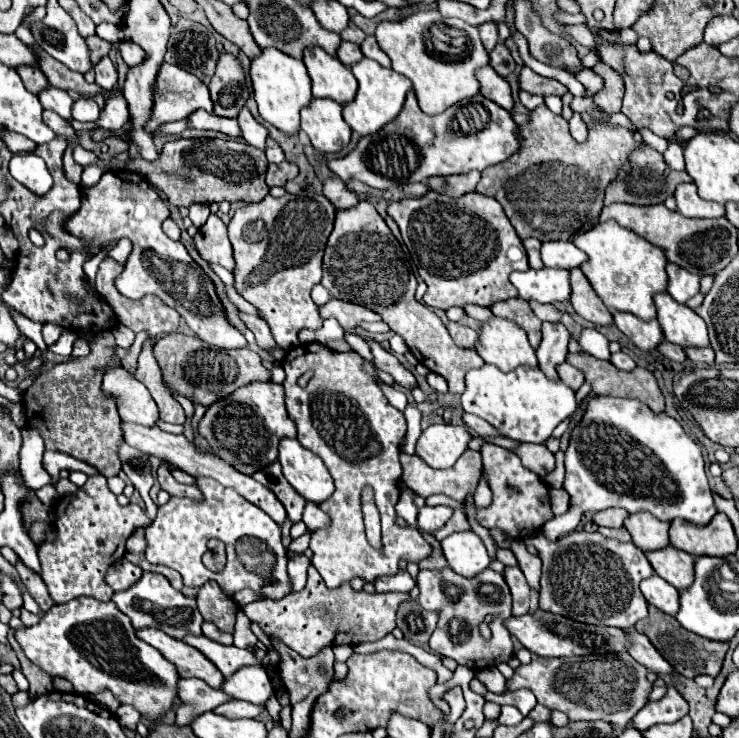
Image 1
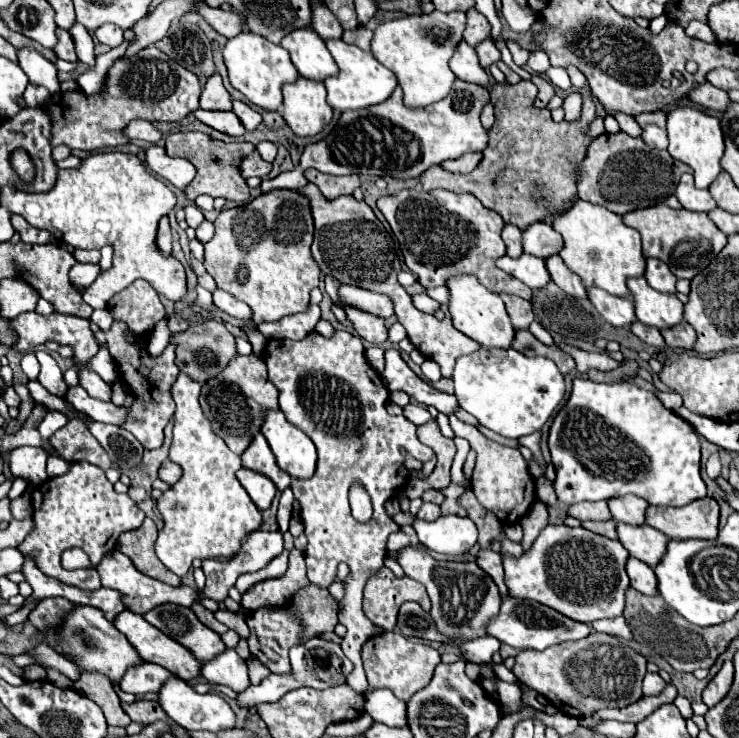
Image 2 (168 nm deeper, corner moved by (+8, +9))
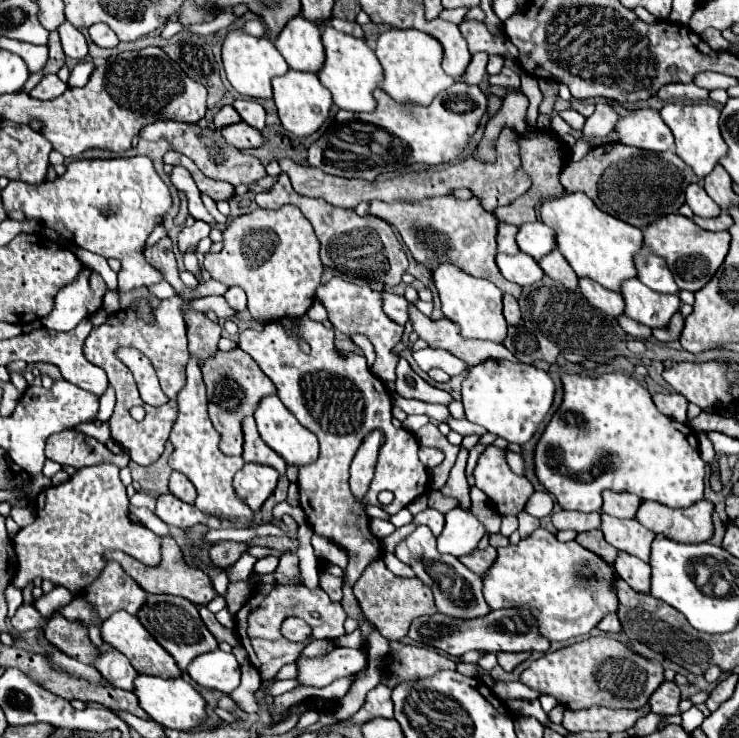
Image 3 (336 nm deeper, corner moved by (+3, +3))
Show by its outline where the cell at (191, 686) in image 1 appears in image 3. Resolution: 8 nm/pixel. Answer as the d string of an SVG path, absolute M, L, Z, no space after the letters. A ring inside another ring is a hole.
M101 651L93 667L115 687L129 689L133 685L133 677L137 677L137 671L129 665L129 661L123 657L123 653L117 651Z

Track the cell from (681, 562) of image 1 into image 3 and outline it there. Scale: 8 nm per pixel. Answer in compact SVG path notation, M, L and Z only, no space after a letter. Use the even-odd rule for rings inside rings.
M601 511L601 531L605 541L615 549L649 561L649 545L653 543L655 533L639 525L637 519L617 519Z

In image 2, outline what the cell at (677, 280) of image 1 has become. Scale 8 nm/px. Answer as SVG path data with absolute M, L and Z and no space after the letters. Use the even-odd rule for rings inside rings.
M646 259L646 281L662 293L676 293L676 275L660 259Z

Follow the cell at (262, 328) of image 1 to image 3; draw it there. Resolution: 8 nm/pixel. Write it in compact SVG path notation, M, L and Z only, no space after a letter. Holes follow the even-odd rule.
M229 287L229 291L225 293L225 299L239 313L247 309L247 297L245 297L245 291L241 287Z

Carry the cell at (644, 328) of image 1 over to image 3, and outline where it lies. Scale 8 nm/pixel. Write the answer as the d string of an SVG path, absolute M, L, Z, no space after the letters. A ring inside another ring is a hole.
M579 279L579 291L587 297L587 301L591 305L595 305L597 309L601 309L603 313L609 313L613 317L621 315L623 309L625 309L625 303L623 303L623 297L615 291L609 291L605 287L601 287L599 283L591 281L591 279Z

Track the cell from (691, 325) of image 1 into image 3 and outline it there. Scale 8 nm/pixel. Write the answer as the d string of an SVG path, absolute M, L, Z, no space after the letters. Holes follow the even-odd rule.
M627 279L621 283L621 295L625 301L625 315L647 327L665 327L673 313L679 309L679 297L657 293L643 285L639 279Z

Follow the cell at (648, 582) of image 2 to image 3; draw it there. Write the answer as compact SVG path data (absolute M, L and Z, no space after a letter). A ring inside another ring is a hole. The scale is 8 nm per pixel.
M619 551L615 559L615 571L631 589L639 593L649 591L649 565L639 557Z

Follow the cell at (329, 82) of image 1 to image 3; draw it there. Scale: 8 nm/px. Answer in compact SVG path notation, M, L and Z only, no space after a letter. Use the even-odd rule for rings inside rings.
M297 15L277 35L275 47L285 57L287 65L297 71L317 73L325 61L321 31L313 21Z

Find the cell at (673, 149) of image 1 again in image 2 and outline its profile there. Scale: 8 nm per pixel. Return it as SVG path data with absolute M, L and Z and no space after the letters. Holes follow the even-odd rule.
M648 125L644 127L642 139L652 147L652 149L668 149L668 135L664 129L656 127L656 125Z

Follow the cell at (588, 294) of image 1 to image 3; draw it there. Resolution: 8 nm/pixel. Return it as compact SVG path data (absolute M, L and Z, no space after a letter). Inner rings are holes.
M557 249L553 253L547 253L545 257L541 257L539 267L545 271L545 275L559 281L567 289L577 289L577 275L573 273L571 265L567 265L567 261L561 257L561 253Z

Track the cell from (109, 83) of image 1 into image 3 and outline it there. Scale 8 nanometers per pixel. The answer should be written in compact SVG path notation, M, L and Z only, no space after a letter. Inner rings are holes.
M63 21L57 27L57 33L61 37L61 45L63 45L65 55L75 57L75 59L85 59L85 55L87 55L87 41L85 41L81 31L77 31L69 21Z

